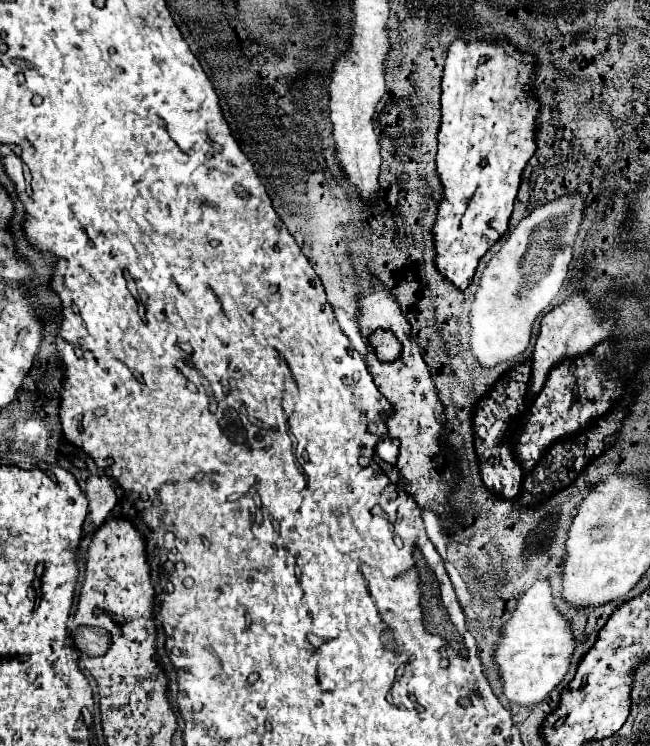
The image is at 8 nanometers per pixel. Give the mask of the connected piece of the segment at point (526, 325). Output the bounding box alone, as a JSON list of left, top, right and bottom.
[469,192,587,366]

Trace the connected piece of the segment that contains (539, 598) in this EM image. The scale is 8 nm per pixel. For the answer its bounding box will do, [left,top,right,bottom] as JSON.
[495,580,577,706]

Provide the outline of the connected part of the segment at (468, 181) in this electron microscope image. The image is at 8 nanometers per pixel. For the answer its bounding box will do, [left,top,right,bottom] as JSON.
[433,38,541,290]

